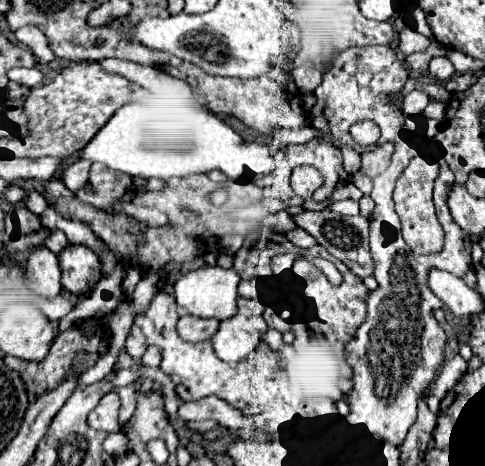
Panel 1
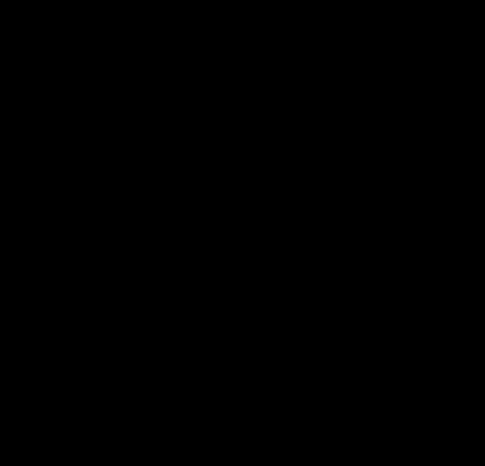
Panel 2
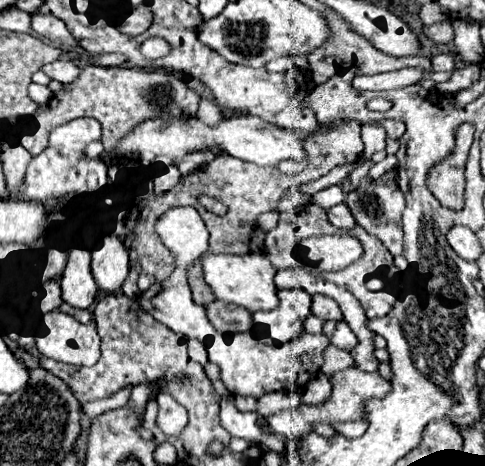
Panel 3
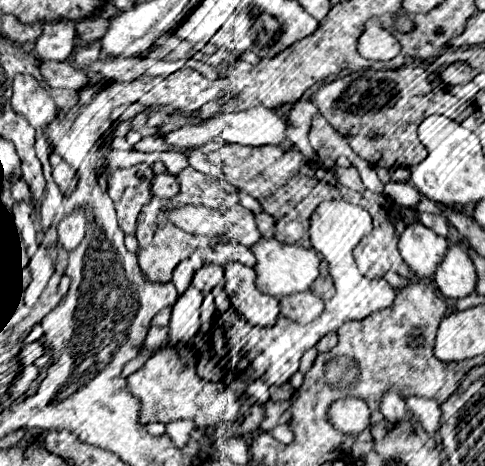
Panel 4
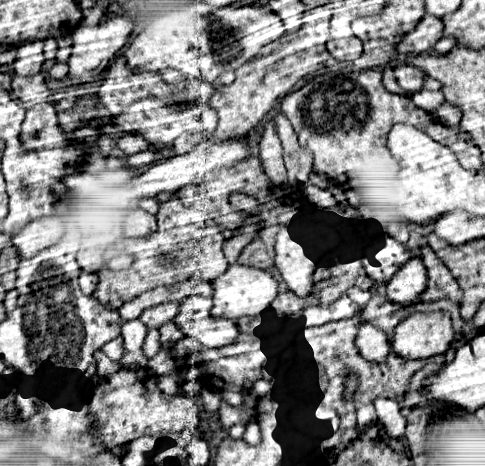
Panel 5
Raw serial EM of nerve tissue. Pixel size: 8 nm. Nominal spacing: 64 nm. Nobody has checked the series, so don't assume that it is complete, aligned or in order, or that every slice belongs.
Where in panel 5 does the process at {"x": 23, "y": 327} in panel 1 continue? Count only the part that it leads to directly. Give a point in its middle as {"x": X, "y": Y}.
{"x": 427, "y": 334}

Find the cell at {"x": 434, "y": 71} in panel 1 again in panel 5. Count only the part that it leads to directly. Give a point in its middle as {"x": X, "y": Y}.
{"x": 29, "y": 58}

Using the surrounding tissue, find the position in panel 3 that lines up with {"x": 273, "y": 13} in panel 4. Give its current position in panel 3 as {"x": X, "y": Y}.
{"x": 249, "y": 23}

